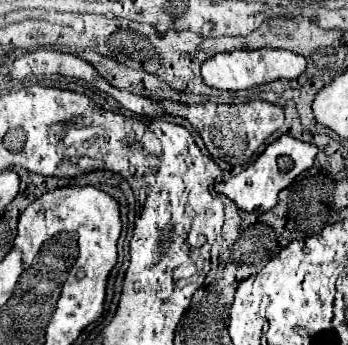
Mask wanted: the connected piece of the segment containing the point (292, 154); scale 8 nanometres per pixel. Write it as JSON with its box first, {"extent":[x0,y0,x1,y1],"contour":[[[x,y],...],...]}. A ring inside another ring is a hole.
{"extent":[215,134,317,214],"contour":[[[283,134],[265,148],[265,152],[255,160],[255,164],[251,164],[241,174],[229,178],[227,182],[215,184],[215,190],[219,194],[225,194],[227,198],[231,198],[245,212],[255,212],[255,214],[267,212],[279,202],[279,198],[277,198],[279,192],[283,188],[287,188],[299,174],[303,174],[305,170],[309,170],[313,166],[315,154],[317,154],[317,146]]]}

